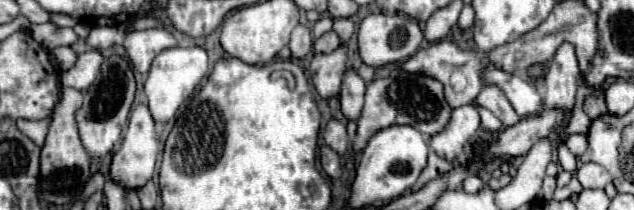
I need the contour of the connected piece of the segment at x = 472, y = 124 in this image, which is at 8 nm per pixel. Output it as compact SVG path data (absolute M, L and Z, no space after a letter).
M462 106L452 110L450 124L446 126L444 132L432 136L430 146L438 156L446 160L454 160L464 152L466 142L474 138L478 130L480 130L478 110L474 106Z

